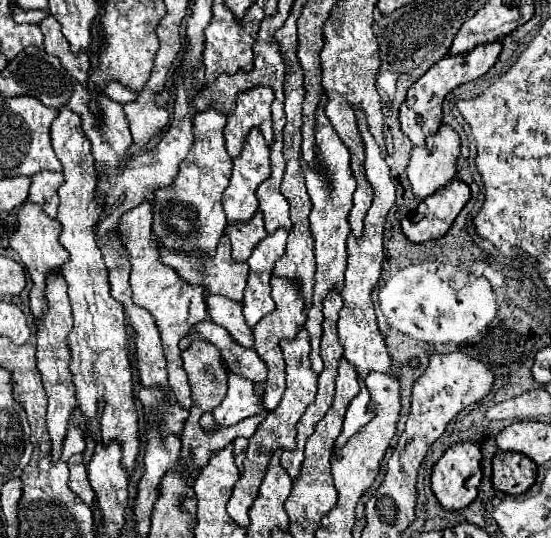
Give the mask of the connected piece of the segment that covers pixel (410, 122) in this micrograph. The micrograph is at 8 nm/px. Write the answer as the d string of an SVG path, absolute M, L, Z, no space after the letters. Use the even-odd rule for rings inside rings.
M486 43L482 47L474 47L474 51L466 51L462 55L448 53L446 59L440 59L436 63L436 67L430 67L430 71L426 71L426 75L422 75L422 79L418 79L418 83L414 83L408 89L408 95L400 107L400 123L402 123L402 131L410 137L410 141L414 145L422 145L428 135L434 135L438 131L438 127L442 123L444 97L454 87L482 77L494 65L500 51L502 51L502 43ZM416 119L422 119L422 123L418 123Z

